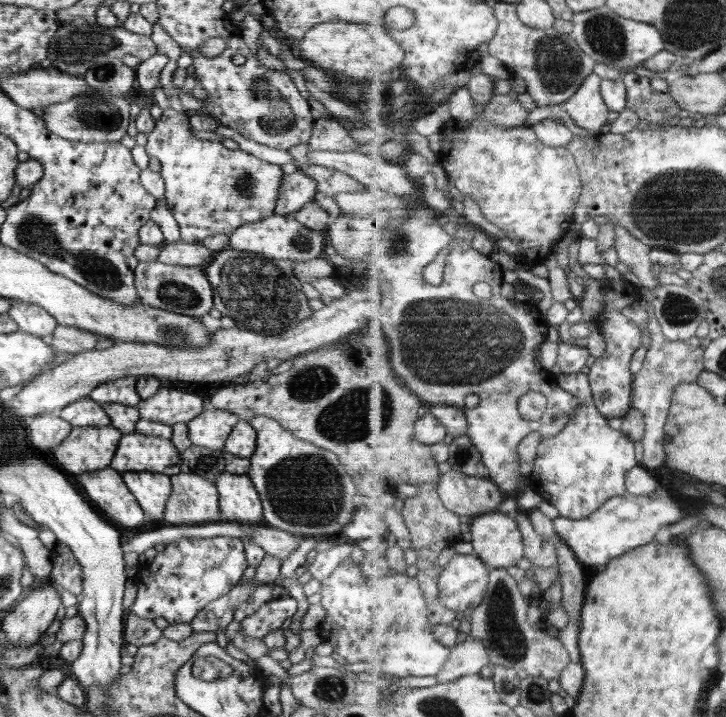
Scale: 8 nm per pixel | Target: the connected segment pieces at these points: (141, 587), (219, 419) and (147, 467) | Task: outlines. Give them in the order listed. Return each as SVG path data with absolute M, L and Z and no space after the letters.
M188 538L166 546L156 556L143 560L133 579L137 597L130 610L148 620L165 618L169 624L191 624L192 619L209 602L224 596L238 583L249 566L244 542L238 538Z
M216 408L203 410L196 418L187 422L191 443L223 451L226 439L238 421L239 416L227 410Z
M134 432L121 436L109 467L119 473L151 472L171 477L181 472L181 453L171 440Z

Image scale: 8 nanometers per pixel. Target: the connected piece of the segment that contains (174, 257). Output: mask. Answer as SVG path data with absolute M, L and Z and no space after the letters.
M180 240L162 245L157 261L172 266L204 267L212 260L213 254L200 241L188 243Z

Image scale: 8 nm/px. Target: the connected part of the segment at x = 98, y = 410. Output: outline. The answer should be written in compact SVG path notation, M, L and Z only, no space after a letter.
M91 399L75 401L57 413L72 427L103 427L111 424L102 405Z

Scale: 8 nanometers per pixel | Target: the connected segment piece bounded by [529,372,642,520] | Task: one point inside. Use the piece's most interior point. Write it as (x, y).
(580, 469)

